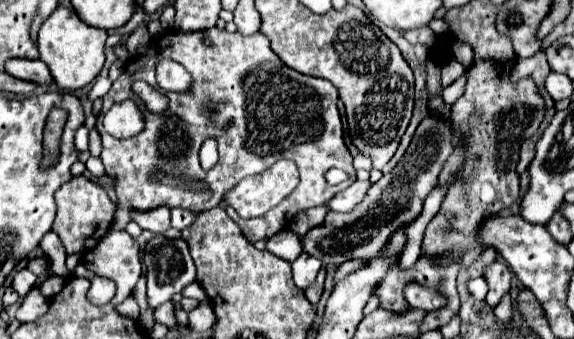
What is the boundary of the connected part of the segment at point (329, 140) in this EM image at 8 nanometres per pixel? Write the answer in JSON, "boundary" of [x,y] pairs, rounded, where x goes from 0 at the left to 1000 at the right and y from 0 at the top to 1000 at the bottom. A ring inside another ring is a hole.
{"boundary":[[[383,83],[331,100],[293,88],[265,112],[254,165],[233,171],[220,189],[209,230],[178,289],[178,324],[171,336],[167,383],[174,389],[181,419],[178,478],[185,490],[185,513],[199,525],[202,625],[216,637],[226,619],[258,625],[275,608],[314,608],[331,625],[355,625],[376,614],[387,596],[390,572],[432,513],[453,513],[477,478],[498,466],[512,472],[523,501],[523,543],[502,584],[495,584],[456,643],[425,649],[411,637],[404,614],[397,614],[401,643],[418,661],[432,708],[449,714],[481,690],[484,678],[502,667],[516,631],[544,608],[568,602],[589,566],[620,537],[620,501],[613,490],[613,454],[599,425],[599,383],[585,301],[589,265],[578,242],[533,224],[502,201],[474,153],[470,124],[456,94],[425,106],[418,94],[401,100]],[[355,118],[362,118],[366,130],[359,136]],[[282,171],[300,171],[317,189],[334,218],[338,260],[331,277],[286,271],[296,301],[293,330],[265,336],[254,324],[251,301],[230,271],[230,242],[251,236],[265,260],[279,265],[279,254],[272,248],[268,201]],[[220,289],[237,295],[240,313],[251,324],[254,378],[233,407],[204,410],[181,383],[178,348],[199,301]],[[380,307],[383,330],[376,324]],[[359,407],[373,407],[383,431],[383,472],[362,507],[348,501],[345,472],[348,431]],[[578,490],[596,496],[606,513],[606,531],[585,549],[571,549],[564,537],[564,507]],[[265,501],[279,501],[286,513],[300,513],[324,531],[352,531],[362,543],[362,560],[334,566],[289,543],[272,543],[261,525]]]}

